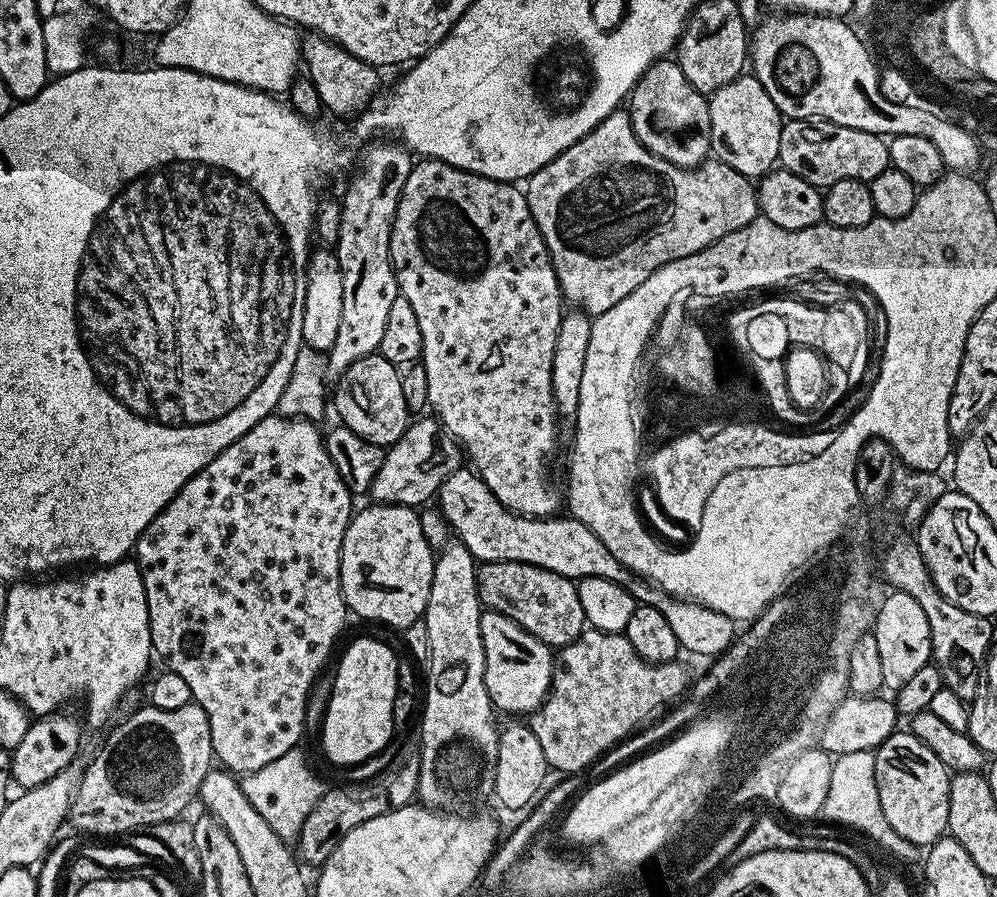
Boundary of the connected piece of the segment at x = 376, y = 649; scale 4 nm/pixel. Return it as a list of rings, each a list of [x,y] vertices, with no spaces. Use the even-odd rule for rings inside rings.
[[[364,636],[344,652],[336,668],[328,713],[324,716],[324,752],[336,764],[364,764],[394,737],[392,711],[396,697],[398,656],[388,644]]]

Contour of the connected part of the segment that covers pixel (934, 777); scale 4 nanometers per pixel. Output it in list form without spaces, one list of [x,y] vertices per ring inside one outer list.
[[[897,730],[893,732],[886,742],[875,749],[876,761],[876,785],[878,786],[878,802],[882,802],[882,814],[886,814],[886,822],[890,822],[892,829],[900,835],[903,840],[910,842],[913,846],[927,846],[939,840],[948,832],[948,815],[950,814],[950,769],[948,769],[918,738],[908,730]]]

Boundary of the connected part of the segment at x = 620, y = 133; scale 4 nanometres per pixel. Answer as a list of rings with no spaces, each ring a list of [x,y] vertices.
[[[624,110],[610,113],[594,130],[590,130],[590,134],[586,134],[586,138],[574,142],[574,146],[570,146],[562,154],[558,154],[558,158],[554,158],[546,166],[542,166],[542,170],[529,176],[526,181],[530,214],[534,214],[534,222],[548,247],[548,253],[560,283],[560,295],[567,303],[568,300],[572,303],[569,305],[573,309],[587,312],[593,318],[601,316],[606,310],[610,310],[610,306],[618,306],[618,302],[622,302],[622,298],[626,298],[626,294],[638,290],[638,286],[642,286],[642,282],[646,282],[646,278],[650,278],[650,274],[654,274],[654,270],[658,270],[678,258],[686,258],[690,254],[701,252],[706,246],[718,242],[726,234],[742,230],[742,226],[757,219],[756,190],[757,185],[749,177],[738,174],[738,170],[726,166],[715,158],[705,160],[698,168],[679,168],[662,158],[658,158],[650,150],[646,150],[646,146],[642,146],[642,142],[638,142],[632,129],[631,115]]]

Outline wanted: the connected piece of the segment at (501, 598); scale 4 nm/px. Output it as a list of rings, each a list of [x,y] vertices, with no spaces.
[[[490,562],[476,569],[480,603],[485,609],[502,614],[522,626],[534,638],[559,650],[574,642],[586,631],[577,581],[554,574],[545,568],[522,562]]]

